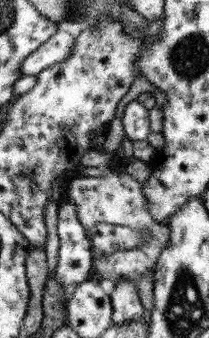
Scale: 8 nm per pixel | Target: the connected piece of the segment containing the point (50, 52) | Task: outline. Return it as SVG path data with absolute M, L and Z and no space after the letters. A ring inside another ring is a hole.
M58 30L22 63L22 76L36 76L42 70L69 58L76 39L66 31Z

